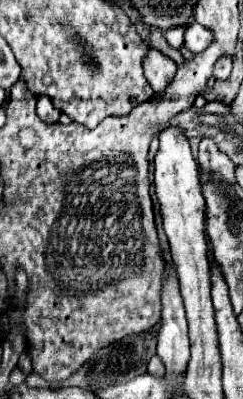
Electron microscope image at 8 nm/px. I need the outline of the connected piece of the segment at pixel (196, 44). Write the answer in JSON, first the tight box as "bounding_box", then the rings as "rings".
{"bounding_box":[185,23,213,53],"rings":[[[189,23],[187,29],[185,29],[185,47],[191,51],[191,53],[201,53],[209,47],[209,43],[213,41],[213,35],[211,31],[207,31],[205,27],[201,27],[199,23]]]}

